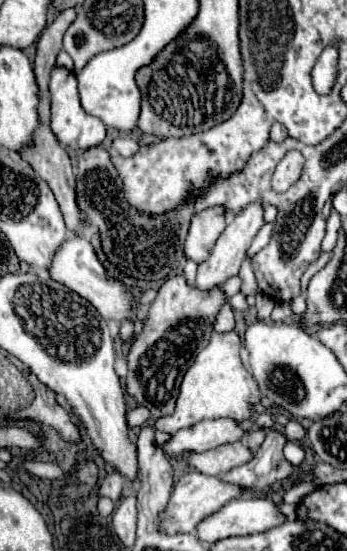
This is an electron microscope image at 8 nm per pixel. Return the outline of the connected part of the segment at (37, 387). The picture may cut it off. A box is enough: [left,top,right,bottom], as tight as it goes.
[18,373,80,441]

